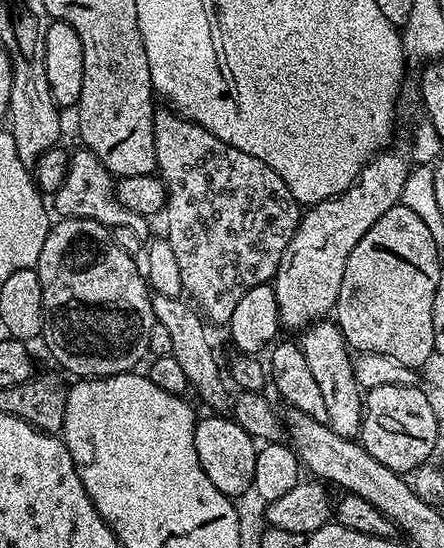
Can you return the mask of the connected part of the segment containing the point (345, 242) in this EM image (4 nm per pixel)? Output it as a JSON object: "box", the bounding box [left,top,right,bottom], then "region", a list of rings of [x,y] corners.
{"box":[271,152,411,331],"region":[[[382,152],[372,158],[342,194],[310,206],[302,213],[301,223],[271,279],[284,329],[304,331],[336,307],[339,284],[343,284],[343,268],[347,268],[351,248],[363,240],[367,228],[371,228],[383,212],[399,205],[411,166],[407,158],[405,163],[403,155],[389,153]]]}

